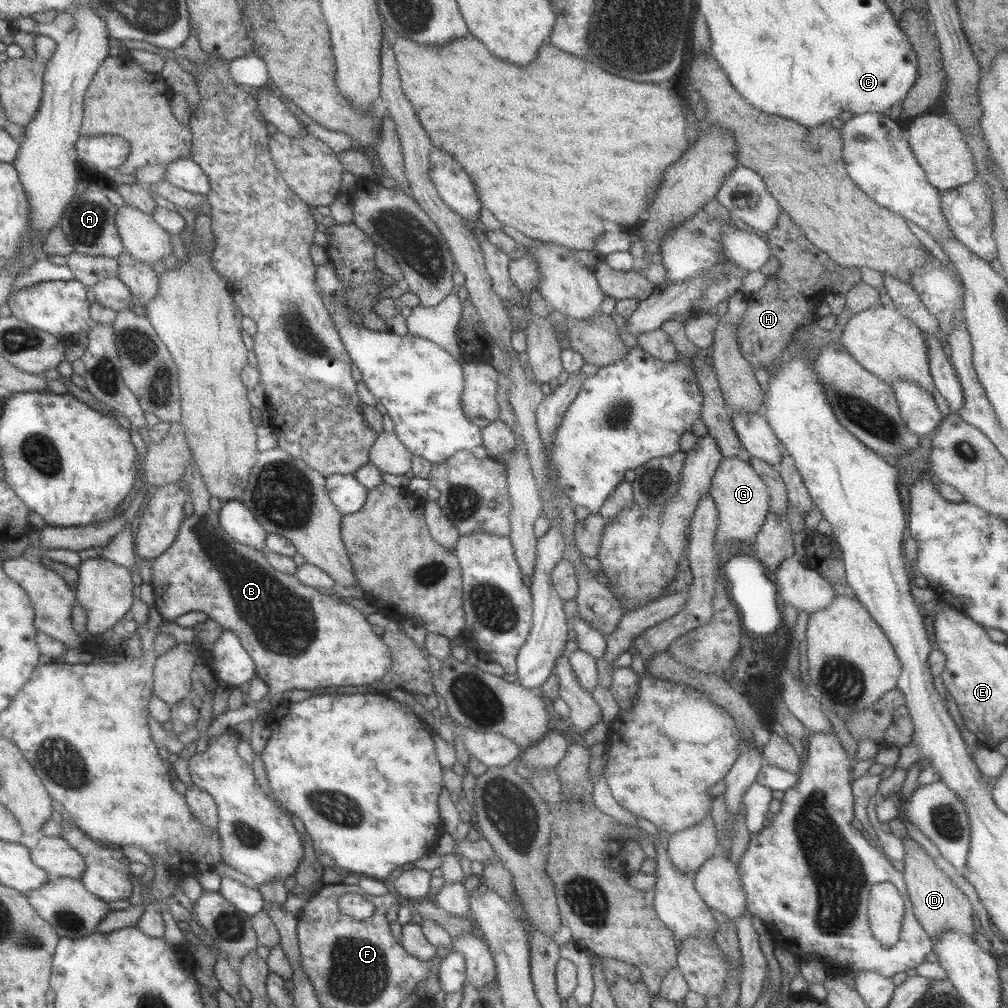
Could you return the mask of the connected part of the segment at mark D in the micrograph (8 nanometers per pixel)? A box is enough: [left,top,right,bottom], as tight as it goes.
[901,835,974,941]

